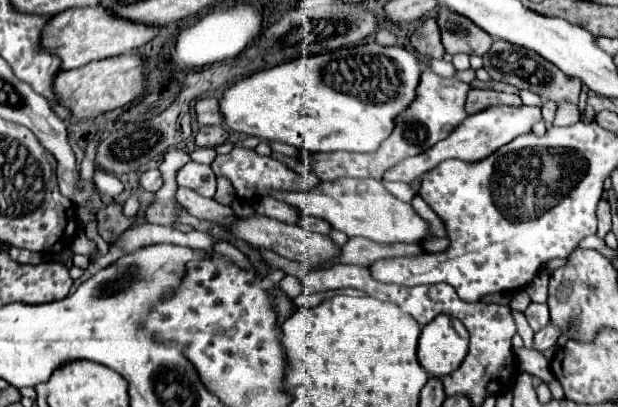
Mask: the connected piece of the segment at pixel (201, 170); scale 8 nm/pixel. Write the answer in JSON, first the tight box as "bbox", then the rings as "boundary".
{"bbox":[178,162,216,198],"boundary":[[[188,162],[178,172],[178,186],[186,186],[204,198],[212,198],[216,192],[216,176],[206,164]]]}

